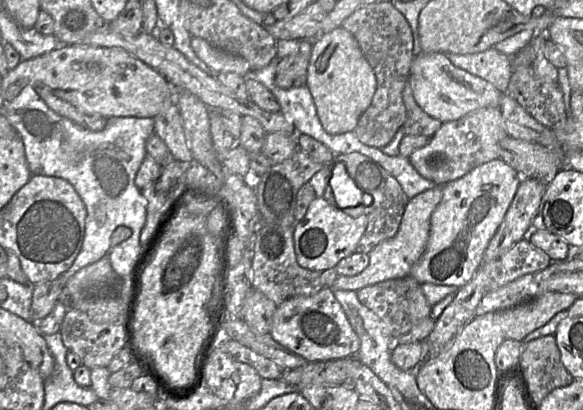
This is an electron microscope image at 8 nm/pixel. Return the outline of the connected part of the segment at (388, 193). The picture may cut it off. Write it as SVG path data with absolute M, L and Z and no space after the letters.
M352 152L334 155L333 164L339 162L347 167L356 186L365 193L364 205L342 208L342 211L352 217L367 216L368 224L356 246L356 252L368 254L377 244L396 234L409 199L399 182L373 159L361 153Z

